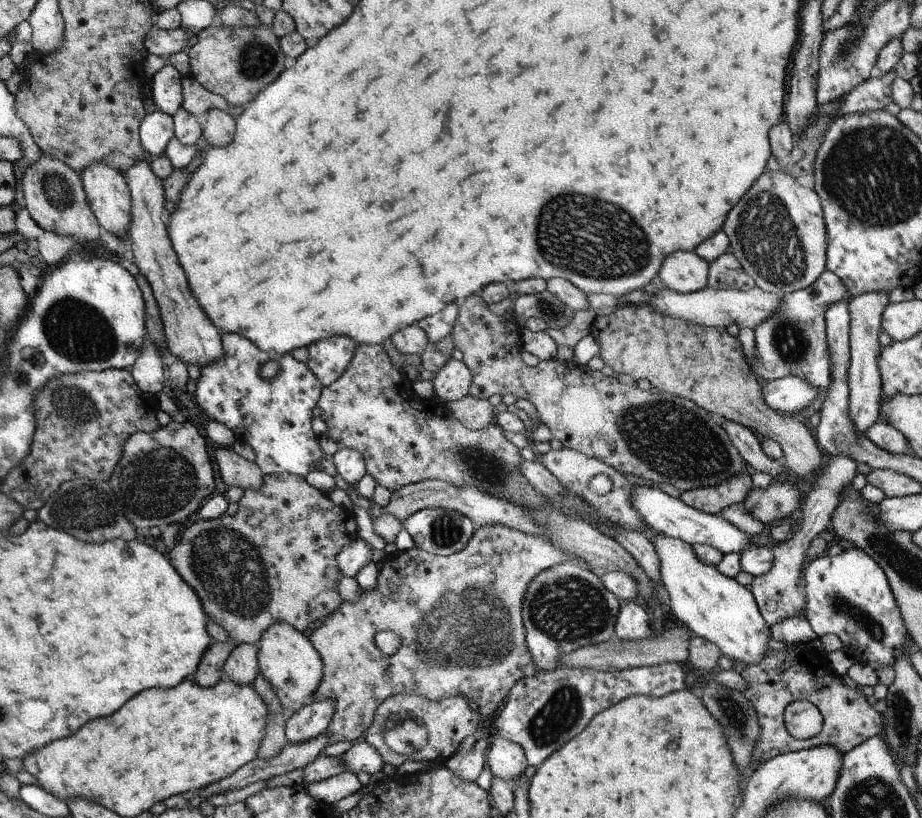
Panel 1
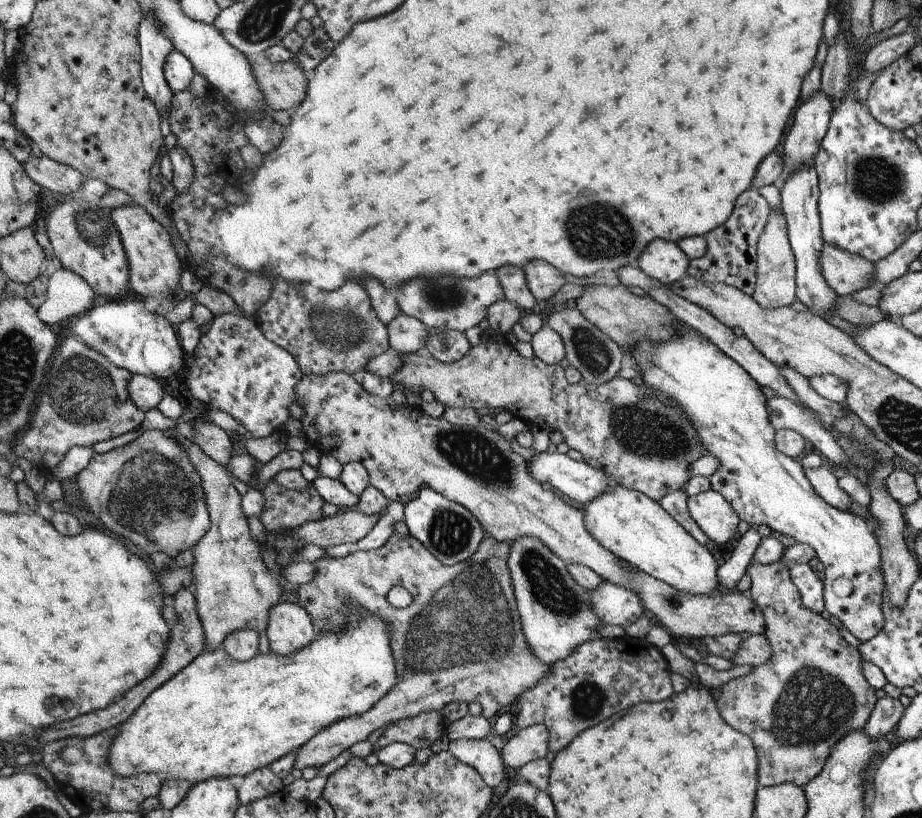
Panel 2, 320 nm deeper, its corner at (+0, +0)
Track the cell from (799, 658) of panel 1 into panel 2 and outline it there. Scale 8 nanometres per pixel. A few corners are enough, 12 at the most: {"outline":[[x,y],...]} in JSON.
{"outline":[[782,562],[747,568],[773,653],[713,691],[760,787],[804,788],[875,688]]}

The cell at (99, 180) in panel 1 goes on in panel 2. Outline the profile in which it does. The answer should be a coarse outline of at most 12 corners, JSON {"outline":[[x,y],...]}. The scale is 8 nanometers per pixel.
{"outline":[[138,204],[107,213],[130,290],[168,307],[180,280],[171,234]]}

